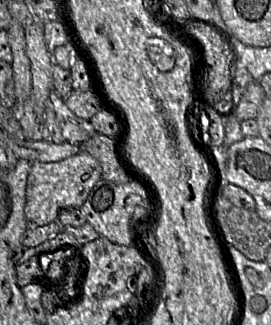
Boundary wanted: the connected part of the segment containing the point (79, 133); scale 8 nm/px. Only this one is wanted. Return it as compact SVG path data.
M54 89L50 91L49 99L66 142L80 146L97 133L89 120L76 116L67 108Z

